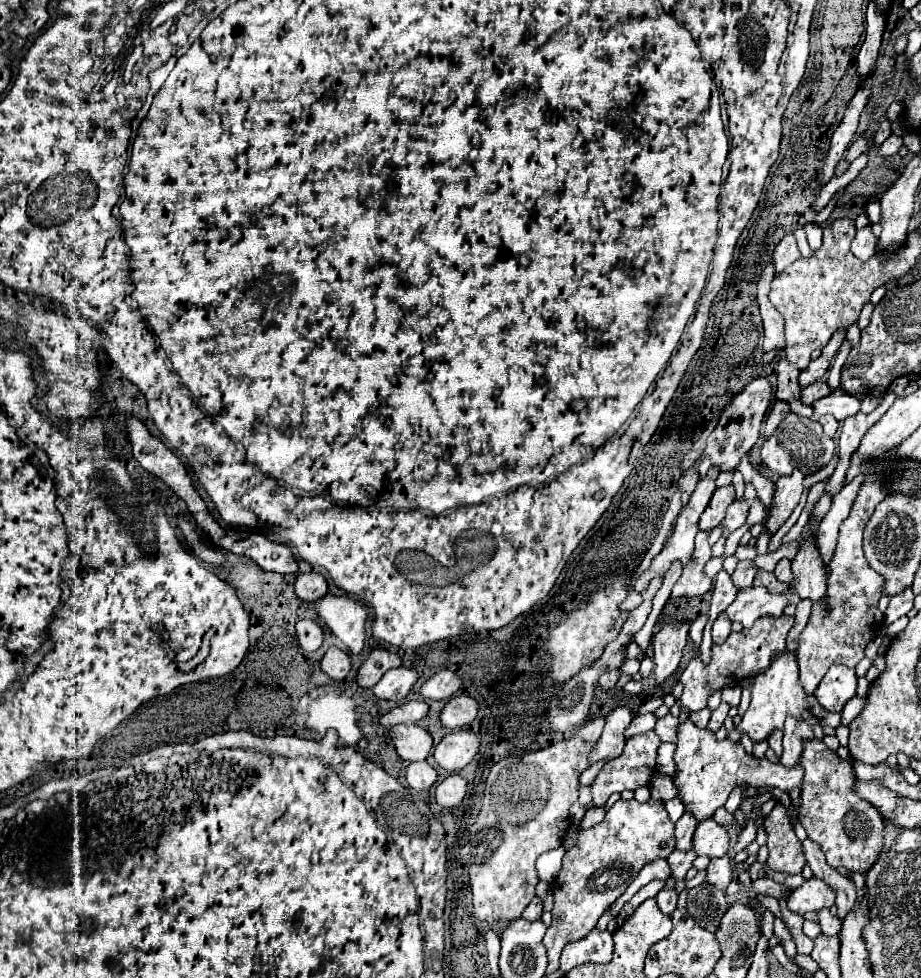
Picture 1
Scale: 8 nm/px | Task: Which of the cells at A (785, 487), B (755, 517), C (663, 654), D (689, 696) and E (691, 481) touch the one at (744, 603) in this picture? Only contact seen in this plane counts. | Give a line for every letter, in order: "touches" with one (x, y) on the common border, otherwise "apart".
A: apart
B: apart
C: apart
D: touches (761, 617)
E: apart

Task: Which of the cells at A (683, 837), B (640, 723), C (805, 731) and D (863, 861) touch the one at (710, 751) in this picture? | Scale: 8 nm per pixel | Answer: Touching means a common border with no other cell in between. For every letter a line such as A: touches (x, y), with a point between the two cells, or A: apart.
A: touches (693, 814)
B: apart
C: touches (787, 765)
D: touches (803, 775)

